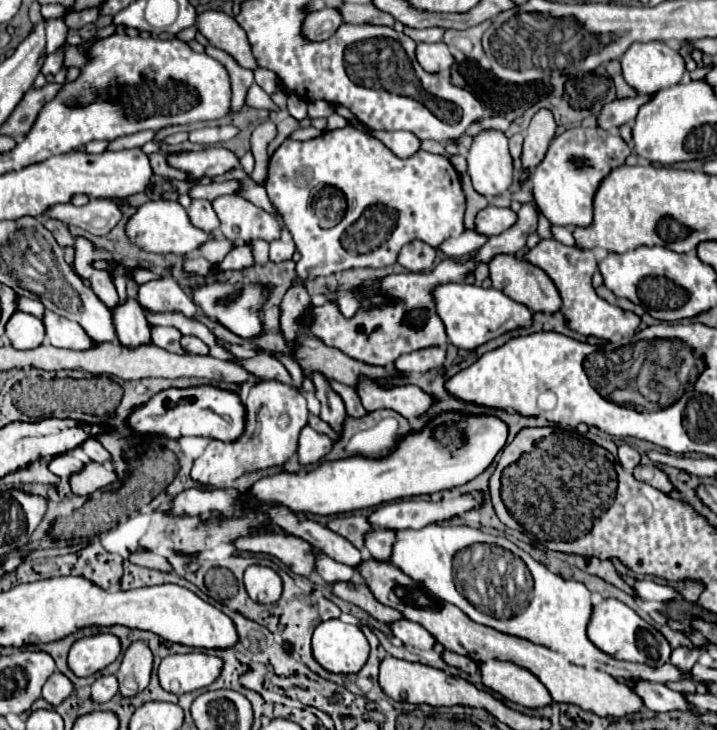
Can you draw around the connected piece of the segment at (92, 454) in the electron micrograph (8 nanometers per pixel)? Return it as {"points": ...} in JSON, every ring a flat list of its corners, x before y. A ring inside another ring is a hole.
{"points":[[89,438,83,442,81,446,85,450,85,454,93,460,93,462,99,462,99,464,105,464,105,462,111,462,111,454,101,446,101,442,97,442,95,438]]}

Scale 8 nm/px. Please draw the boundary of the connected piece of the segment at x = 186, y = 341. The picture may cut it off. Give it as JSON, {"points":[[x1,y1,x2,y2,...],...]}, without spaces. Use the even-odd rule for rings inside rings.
{"points":[[183,336,181,338,181,346,189,354,201,354,201,356,209,354,209,346,205,342,201,342,199,338,195,338,195,336]]}

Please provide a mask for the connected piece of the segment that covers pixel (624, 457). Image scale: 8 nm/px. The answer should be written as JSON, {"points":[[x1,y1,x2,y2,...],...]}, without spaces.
{"points":[[621,444,619,446,619,464,627,470,627,472,633,472,635,466,639,466,639,452,635,448,631,448,629,444]]}

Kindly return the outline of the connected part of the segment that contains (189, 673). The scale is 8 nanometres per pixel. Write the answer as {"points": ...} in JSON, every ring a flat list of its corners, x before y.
{"points":[[205,652,173,654,161,660,159,684,163,690,173,694,185,694,199,688,207,688,221,674,221,658]]}

